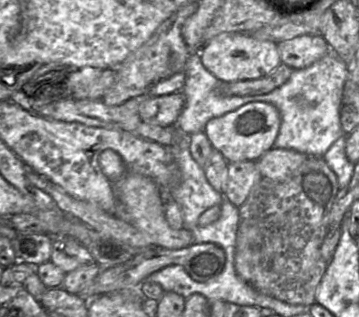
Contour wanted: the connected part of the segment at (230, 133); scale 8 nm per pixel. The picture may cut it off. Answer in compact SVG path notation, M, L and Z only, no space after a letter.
M251 102L209 120L203 131L213 149L218 150L227 162L256 161L273 148L280 124L280 114L275 106L265 102Z

